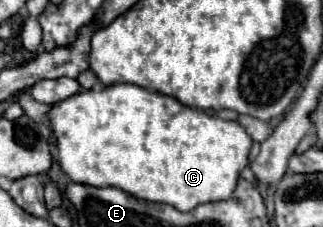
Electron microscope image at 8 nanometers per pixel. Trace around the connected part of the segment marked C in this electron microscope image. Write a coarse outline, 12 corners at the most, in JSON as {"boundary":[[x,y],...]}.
{"boundary":[[139,85],[49,111],[73,183],[191,211],[233,195],[243,125]]}

